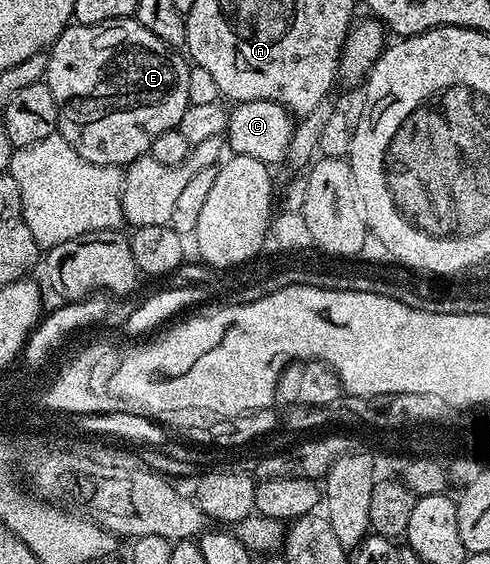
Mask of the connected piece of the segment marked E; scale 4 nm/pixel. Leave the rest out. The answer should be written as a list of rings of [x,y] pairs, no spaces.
[[[135,16],[119,17],[118,19],[110,19],[93,25],[69,24],[68,28],[52,42],[47,50],[48,70],[44,76],[44,81],[50,87],[50,95],[54,95],[54,103],[58,107],[58,123],[56,127],[60,136],[66,139],[66,143],[70,143],[70,147],[74,147],[74,151],[78,151],[78,155],[82,155],[82,159],[86,159],[95,165],[127,167],[134,159],[145,156],[151,150],[154,139],[158,139],[158,135],[179,126],[182,111],[186,111],[189,104],[190,65],[183,56],[180,58],[176,53],[179,52],[173,46],[162,43],[162,39],[158,39],[158,35],[154,35],[154,31],[142,27],[142,23],[137,21]]]

